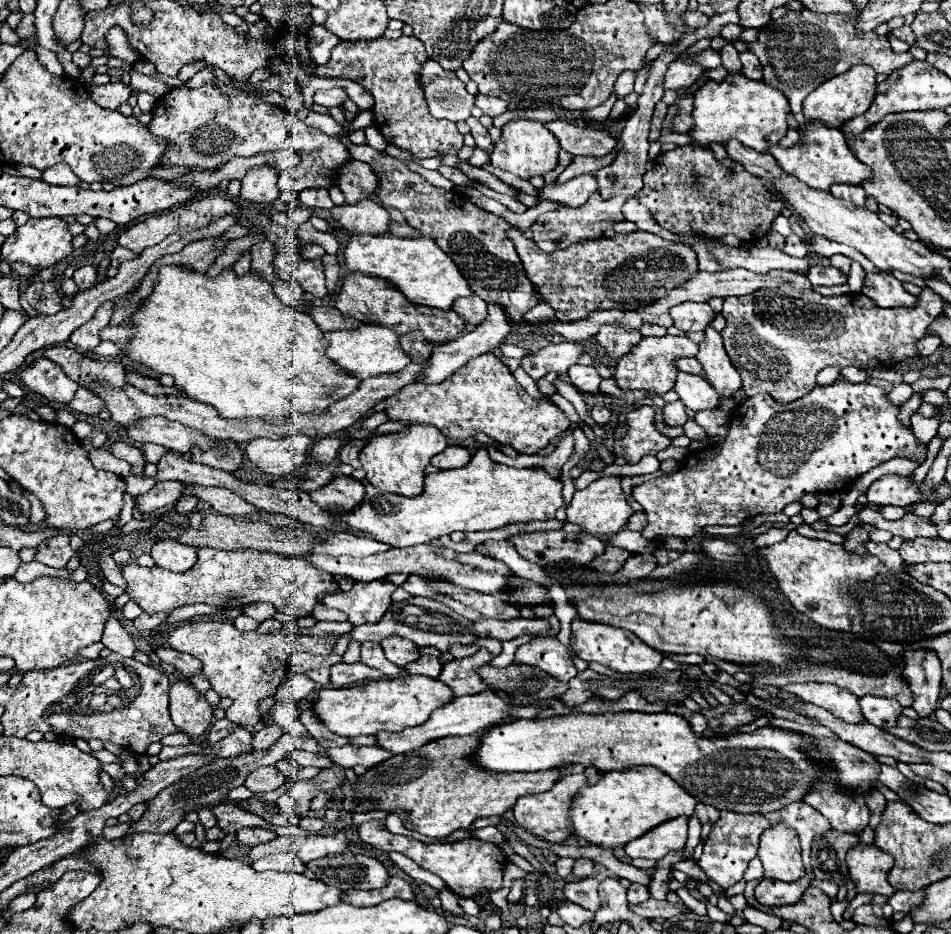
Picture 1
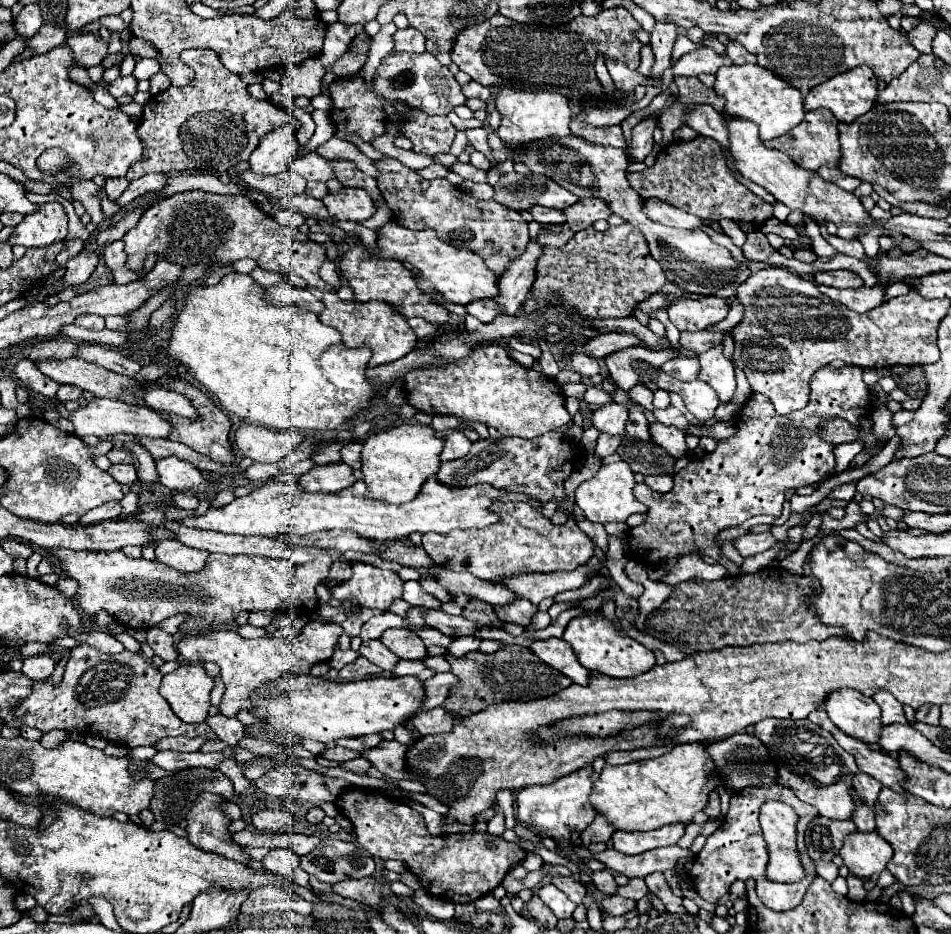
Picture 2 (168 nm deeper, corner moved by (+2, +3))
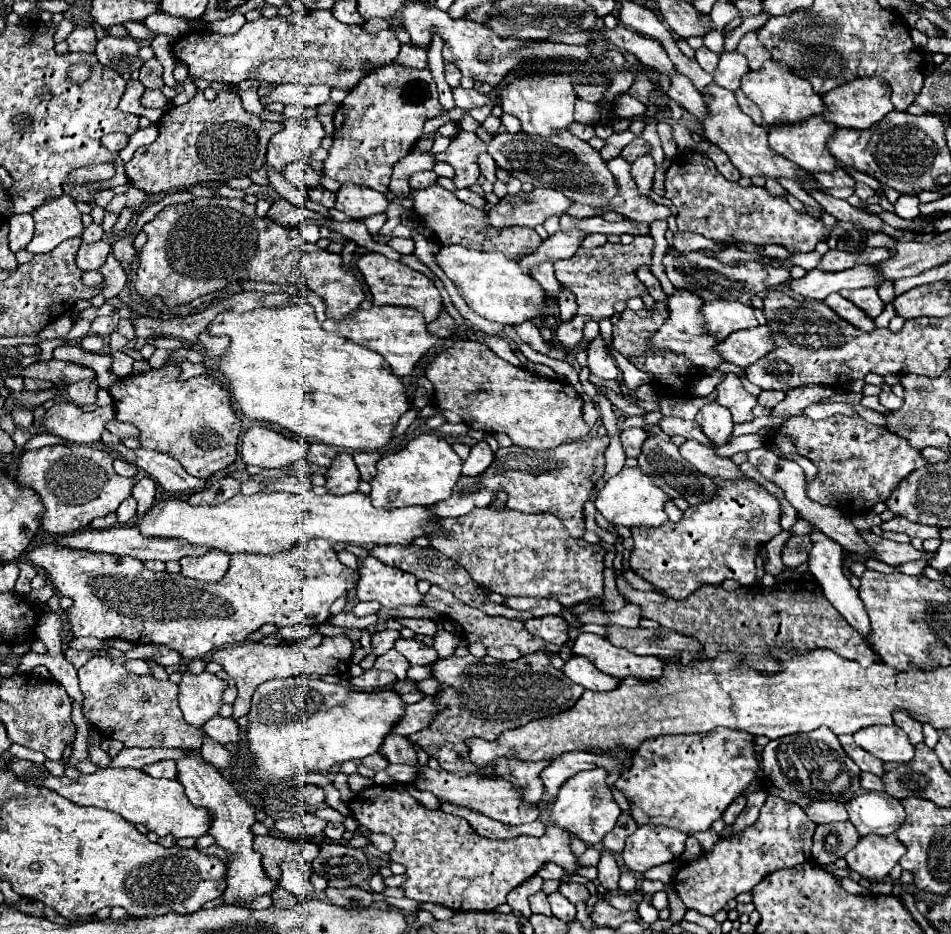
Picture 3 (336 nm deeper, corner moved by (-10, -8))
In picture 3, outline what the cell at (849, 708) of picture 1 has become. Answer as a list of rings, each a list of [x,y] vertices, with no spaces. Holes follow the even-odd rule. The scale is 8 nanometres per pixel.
[[[895,723],[863,727],[863,731],[857,731],[853,739],[859,747],[885,763],[907,763],[913,757],[913,745],[909,743],[907,733]]]

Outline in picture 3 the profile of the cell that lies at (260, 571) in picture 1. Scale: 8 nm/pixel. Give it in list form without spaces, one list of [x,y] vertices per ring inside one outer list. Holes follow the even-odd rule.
[[[313,539],[309,543],[293,547],[291,551],[271,555],[235,553],[231,555],[231,565],[225,577],[217,583],[191,581],[179,573],[167,571],[155,573],[145,569],[145,565],[135,557],[75,551],[55,545],[39,545],[31,549],[27,557],[33,565],[47,571],[47,577],[51,577],[51,583],[55,585],[59,595],[73,599],[73,607],[65,615],[75,637],[125,639],[135,645],[163,643],[179,651],[185,659],[203,657],[223,645],[243,643],[253,631],[257,631],[265,623],[273,623],[277,627],[297,623],[323,625],[331,617],[329,609],[333,601],[353,589],[353,583],[359,579],[359,573],[345,567],[337,559],[335,549],[323,539]]]

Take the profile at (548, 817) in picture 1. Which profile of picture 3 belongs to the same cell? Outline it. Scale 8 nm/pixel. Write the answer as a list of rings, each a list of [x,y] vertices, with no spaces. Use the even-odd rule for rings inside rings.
[[[601,767],[575,773],[573,777],[569,777],[561,785],[561,789],[557,793],[557,799],[551,805],[553,825],[563,827],[565,831],[569,831],[577,839],[581,839],[585,845],[601,843],[601,839],[615,827],[615,823],[621,815],[621,809],[613,801],[613,795],[611,795],[611,791],[605,783],[605,777],[607,777],[607,771],[601,769]]]

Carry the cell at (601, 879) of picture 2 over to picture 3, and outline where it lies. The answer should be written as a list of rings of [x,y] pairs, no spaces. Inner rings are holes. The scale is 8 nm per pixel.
[[[609,851],[601,853],[601,861],[597,865],[597,871],[599,871],[599,881],[601,881],[605,891],[617,891],[619,889],[617,883],[619,883],[621,871],[619,871],[619,867],[617,867],[617,863]]]

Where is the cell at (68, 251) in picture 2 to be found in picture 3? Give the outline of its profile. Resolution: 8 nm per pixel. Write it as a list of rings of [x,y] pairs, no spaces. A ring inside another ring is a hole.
[[[91,223],[87,229],[85,229],[85,233],[83,233],[83,243],[97,243],[99,239],[103,239],[103,229],[101,229],[101,225],[97,225],[97,223]]]

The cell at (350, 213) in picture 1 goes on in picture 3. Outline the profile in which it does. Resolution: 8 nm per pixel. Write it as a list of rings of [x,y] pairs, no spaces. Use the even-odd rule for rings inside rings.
[[[353,183],[341,185],[335,201],[335,209],[343,211],[353,221],[363,221],[371,215],[385,213],[387,205],[389,201],[385,199],[383,193],[361,187],[361,185],[353,185]]]

